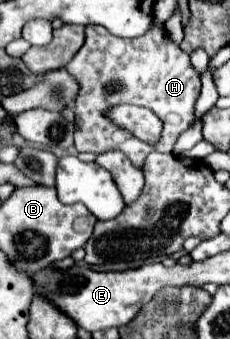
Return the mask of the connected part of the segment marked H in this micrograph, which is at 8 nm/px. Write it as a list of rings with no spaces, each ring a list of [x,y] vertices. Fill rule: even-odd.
[[[153,20],[151,30],[139,38],[119,38],[109,34],[103,26],[87,26],[85,44],[67,64],[67,70],[71,70],[81,84],[75,102],[75,148],[79,152],[103,154],[107,150],[119,150],[131,160],[133,166],[143,168],[151,150],[171,152],[177,136],[195,120],[193,106],[201,90],[201,74],[191,66],[189,54],[167,36],[165,26],[157,20]],[[117,104],[151,108],[163,122],[159,142],[145,144],[115,124],[103,124],[103,112]]]

